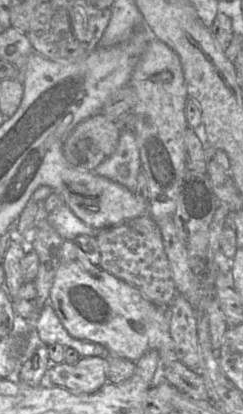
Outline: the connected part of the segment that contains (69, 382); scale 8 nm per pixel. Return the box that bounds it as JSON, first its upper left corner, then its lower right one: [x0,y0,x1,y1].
[46,357,108,393]

